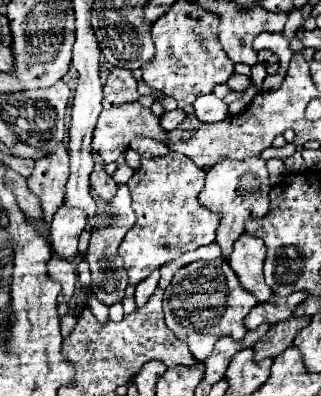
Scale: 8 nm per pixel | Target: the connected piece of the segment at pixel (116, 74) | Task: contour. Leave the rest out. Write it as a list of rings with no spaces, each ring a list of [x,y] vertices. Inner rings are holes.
[[[113,68],[105,80],[103,108],[111,108],[123,102],[135,102],[135,100],[139,100],[139,92],[137,92],[137,82],[133,74],[123,68]]]

